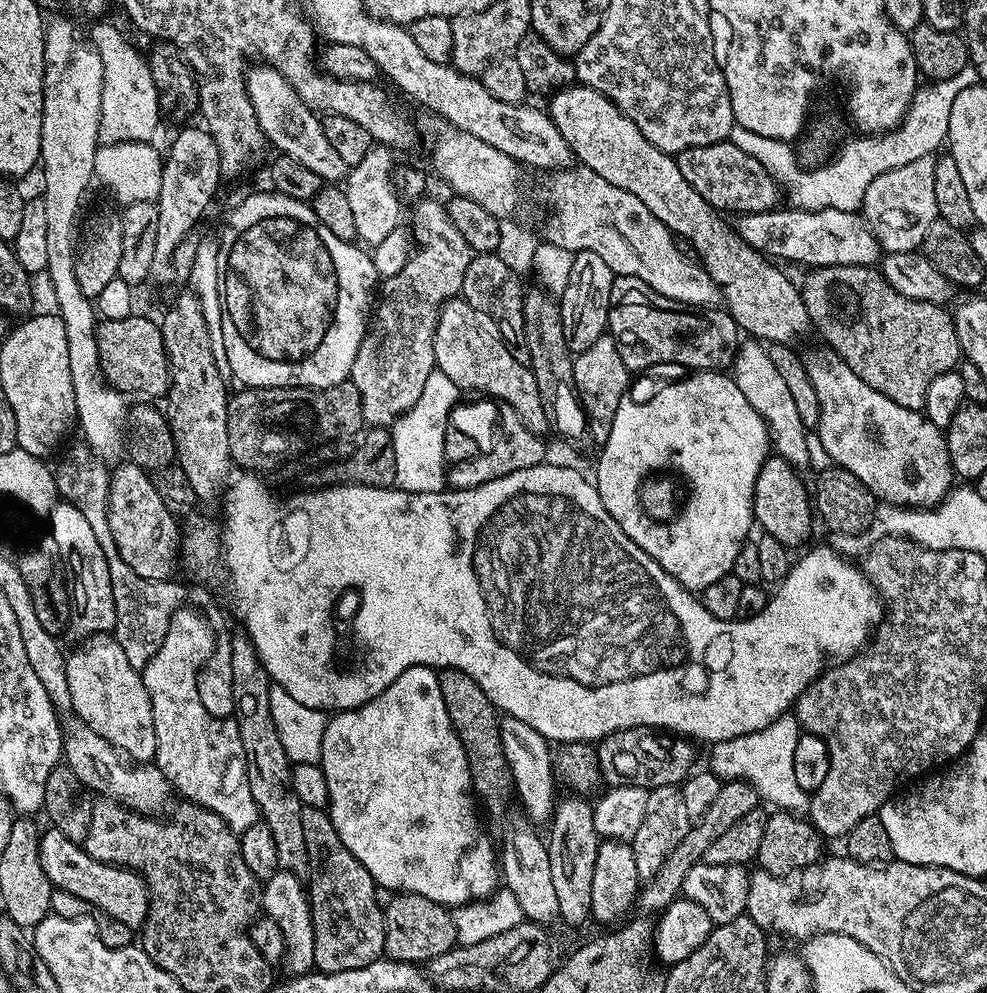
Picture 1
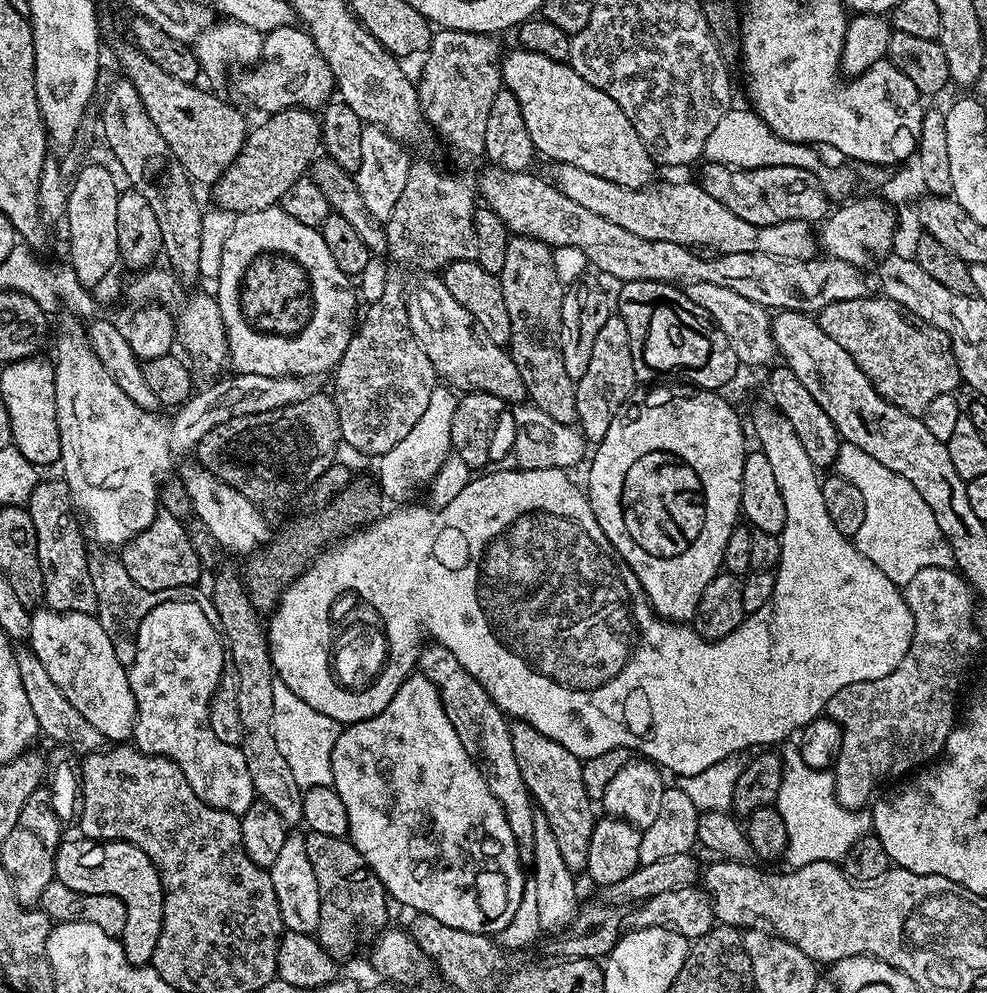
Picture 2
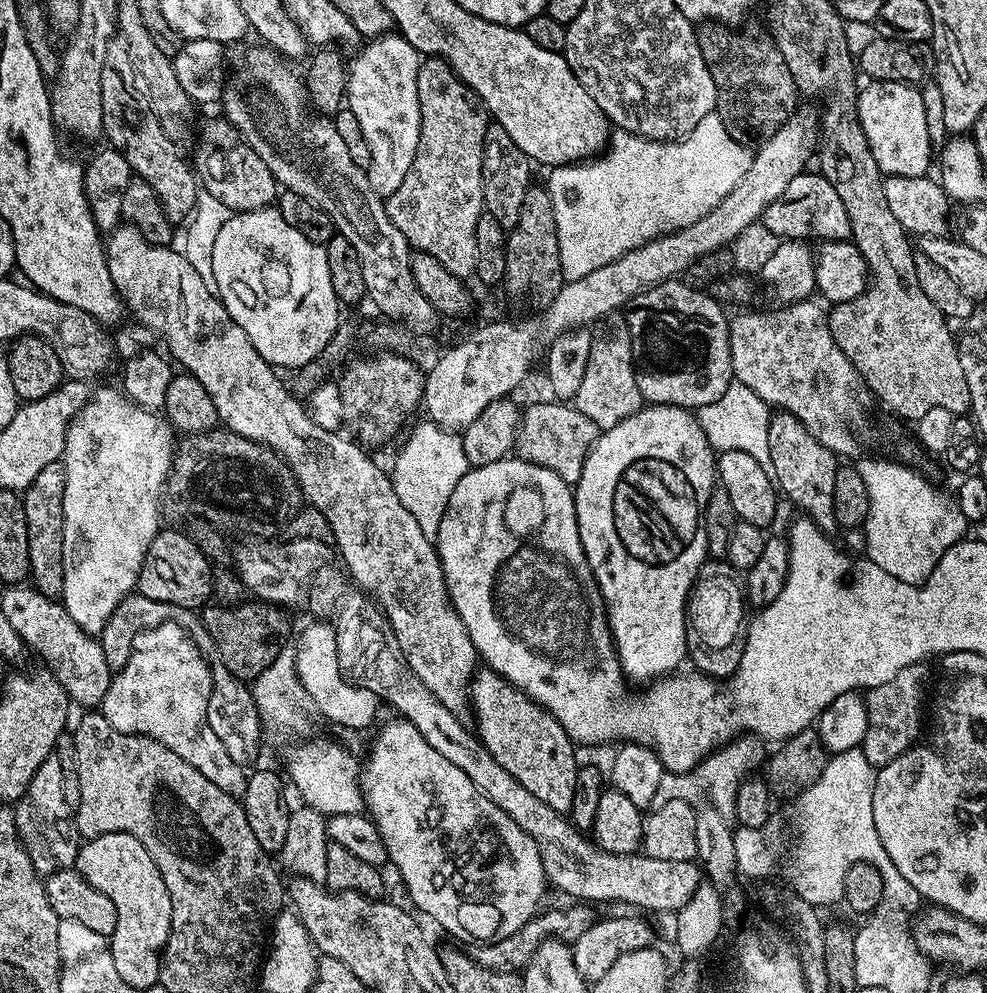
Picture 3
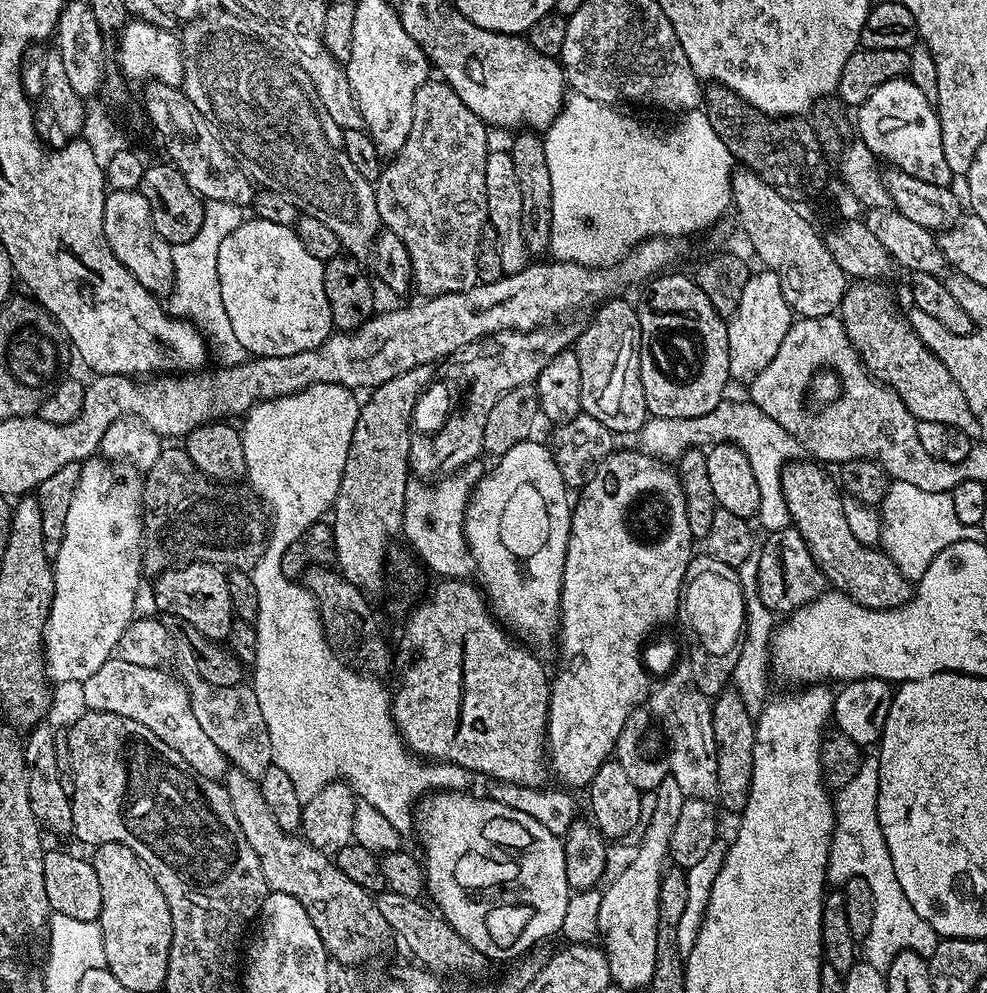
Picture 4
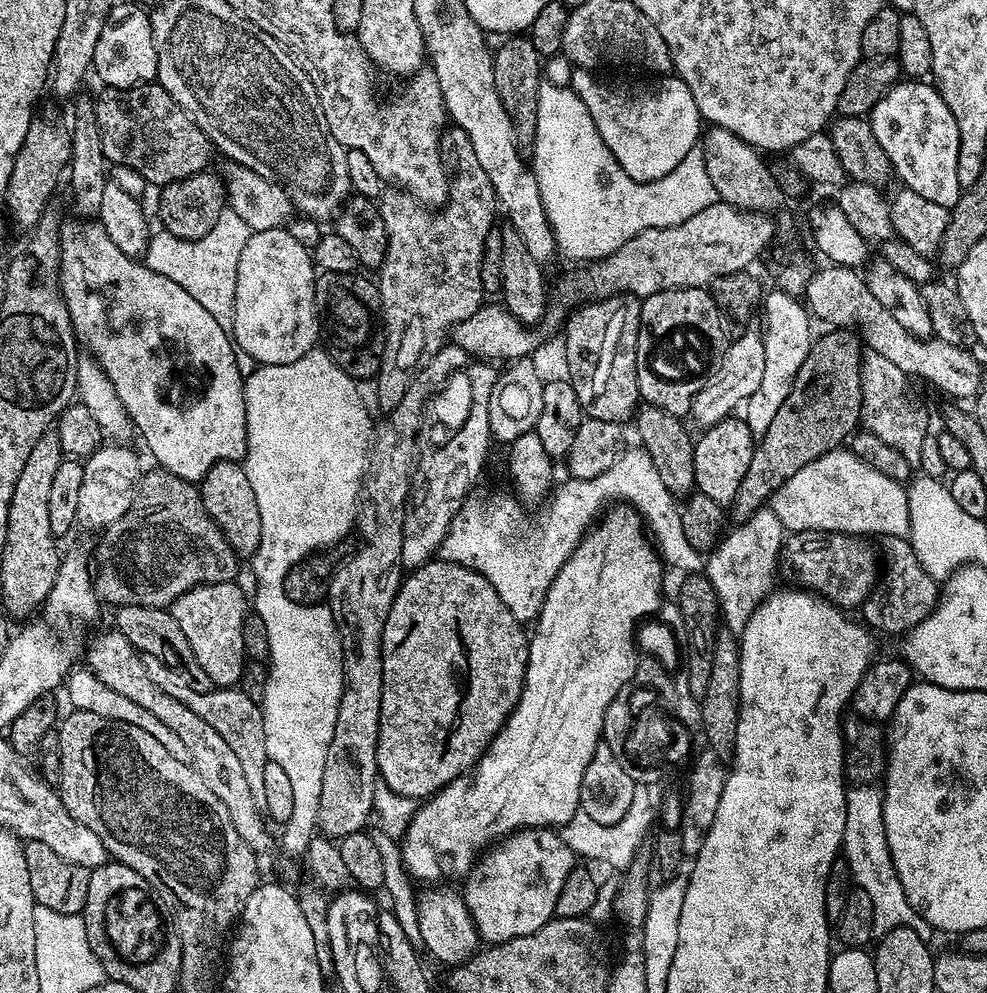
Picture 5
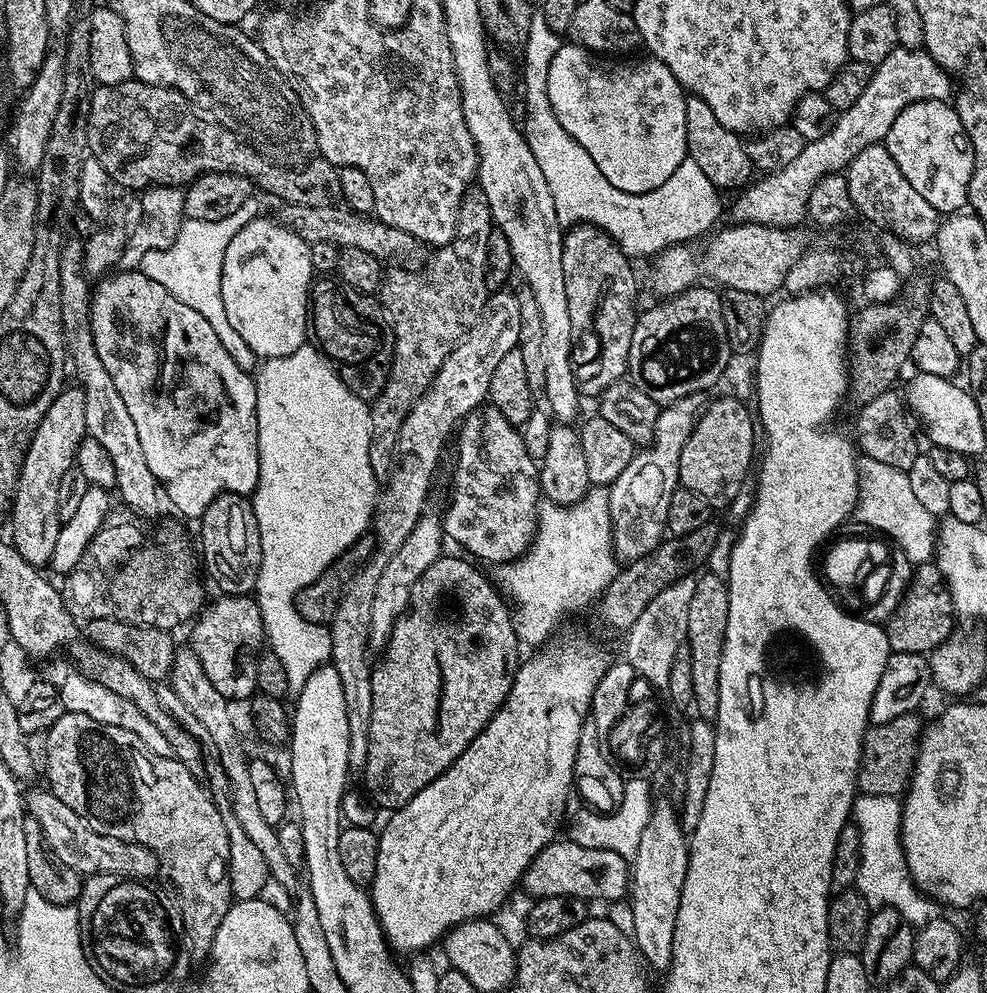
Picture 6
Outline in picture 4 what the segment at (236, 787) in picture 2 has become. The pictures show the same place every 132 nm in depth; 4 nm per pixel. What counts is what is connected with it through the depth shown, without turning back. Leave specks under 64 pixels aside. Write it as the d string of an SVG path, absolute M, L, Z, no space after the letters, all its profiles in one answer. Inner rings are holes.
M119 658L107 660L90 678L83 680L86 706L94 712L122 714L122 718L134 718L134 722L142 722L146 730L154 730L166 746L178 750L202 778L223 781L230 767L228 759L214 746L214 741L202 730L198 718L194 718L192 698L189 685L175 680L163 667L147 668L134 666L134 662L126 662Z

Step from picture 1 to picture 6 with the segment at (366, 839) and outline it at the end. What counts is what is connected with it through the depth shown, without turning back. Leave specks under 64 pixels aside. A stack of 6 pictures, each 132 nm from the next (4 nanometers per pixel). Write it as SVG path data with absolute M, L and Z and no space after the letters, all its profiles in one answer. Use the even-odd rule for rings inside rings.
M557 838L534 858L524 873L522 888L532 898L563 896L585 902L623 901L630 892L630 864L622 854L614 854L614 850L594 850L590 846L578 846L578 842L567 838Z

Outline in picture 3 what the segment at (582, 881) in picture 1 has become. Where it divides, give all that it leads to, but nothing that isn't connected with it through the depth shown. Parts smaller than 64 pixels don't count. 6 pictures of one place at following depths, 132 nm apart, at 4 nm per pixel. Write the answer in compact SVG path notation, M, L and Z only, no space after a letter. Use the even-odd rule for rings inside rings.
M491 670L477 671L470 692L470 708L473 713L476 711L475 731L486 750L490 750L494 762L522 782L534 798L546 802L550 810L571 813L578 748L566 730L562 730L560 723L538 702L529 700L525 692Z

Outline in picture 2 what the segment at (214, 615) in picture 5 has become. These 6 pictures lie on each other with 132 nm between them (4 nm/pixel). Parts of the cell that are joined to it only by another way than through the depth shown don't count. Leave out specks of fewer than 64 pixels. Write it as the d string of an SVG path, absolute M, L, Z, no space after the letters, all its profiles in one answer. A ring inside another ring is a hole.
M160 510L146 530L142 530L122 548L122 559L126 574L142 586L142 590L172 594L175 588L188 588L202 575L200 559L190 546L185 521Z

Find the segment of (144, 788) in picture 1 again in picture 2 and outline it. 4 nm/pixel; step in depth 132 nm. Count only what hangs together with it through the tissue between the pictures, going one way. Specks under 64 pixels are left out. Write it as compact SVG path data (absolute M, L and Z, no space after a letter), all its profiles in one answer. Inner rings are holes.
M20 646L15 651L18 672L22 674L22 686L25 687L26 698L34 710L34 718L38 718L41 733L45 737L48 735L53 740L53 745L71 748L76 754L101 751L106 744L102 733L94 730L94 726L90 726L90 722L86 722L86 718L82 718L82 714L78 714L78 710L74 710L74 706L70 706L70 698L66 698L66 694L62 694L62 690L58 690L54 678L50 678L50 674L46 674L46 666L42 666L42 662L38 662L32 649L28 646Z

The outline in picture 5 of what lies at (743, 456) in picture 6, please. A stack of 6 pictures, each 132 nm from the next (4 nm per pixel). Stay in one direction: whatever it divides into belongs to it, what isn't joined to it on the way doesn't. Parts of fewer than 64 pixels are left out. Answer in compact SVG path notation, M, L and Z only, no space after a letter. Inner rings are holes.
M733 414L726 420L720 420L711 428L703 429L695 441L692 453L694 454L695 491L706 494L706 498L714 498L722 506L731 505L742 478L749 469L754 447L754 437L750 426L739 415Z

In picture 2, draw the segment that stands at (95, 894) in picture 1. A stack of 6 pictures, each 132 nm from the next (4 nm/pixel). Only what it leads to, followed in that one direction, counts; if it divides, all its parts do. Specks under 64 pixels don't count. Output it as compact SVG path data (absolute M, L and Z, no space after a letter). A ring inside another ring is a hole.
M75 838L76 840L61 839L60 849L56 852L56 879L62 882L62 886L70 886L70 890L78 890L82 894L110 894L114 898L118 898L126 906L128 913L126 914L126 930L122 937L124 953L126 958L132 964L148 966L152 963L152 955L154 954L154 946L158 946L158 934L162 934L162 906L164 905L164 891L162 890L162 882L158 878L158 870L154 866L154 862L150 862L150 858L142 850L138 850L138 846L128 844L125 840L85 840L83 838Z

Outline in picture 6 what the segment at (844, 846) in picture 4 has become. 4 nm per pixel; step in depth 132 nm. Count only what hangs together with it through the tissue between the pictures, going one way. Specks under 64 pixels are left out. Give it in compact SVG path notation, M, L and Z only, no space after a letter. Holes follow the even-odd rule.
M857 795L852 801L850 820L860 831L860 865L854 888L862 894L862 898L866 898L869 909L893 908L913 926L937 919L941 915L941 905L921 892L908 873L904 847L900 841L901 801L895 796Z

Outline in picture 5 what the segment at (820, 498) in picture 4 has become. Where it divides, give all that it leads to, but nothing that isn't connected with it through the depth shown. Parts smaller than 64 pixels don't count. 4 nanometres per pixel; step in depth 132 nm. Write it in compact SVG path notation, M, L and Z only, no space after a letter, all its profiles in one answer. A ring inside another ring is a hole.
M886 536L883 537L882 544L882 575L868 596L868 601L864 603L862 620L877 633L889 632L890 635L899 637L918 626L918 622L925 620L936 609L938 582L930 578L926 570L922 570L922 562L918 562L918 554L914 554L908 539L903 536Z

